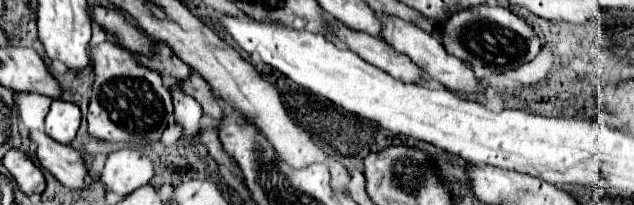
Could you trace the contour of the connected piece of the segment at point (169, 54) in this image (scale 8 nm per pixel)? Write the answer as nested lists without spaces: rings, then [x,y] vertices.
[[[161,42],[159,44],[159,50],[161,54],[155,56],[155,58],[145,58],[145,56],[139,56],[139,62],[143,62],[147,68],[153,68],[157,72],[161,72],[163,76],[173,76],[177,80],[185,80],[189,78],[189,74],[193,74],[193,68],[189,64],[185,64],[181,58],[177,58],[177,54],[173,54],[173,50]]]

